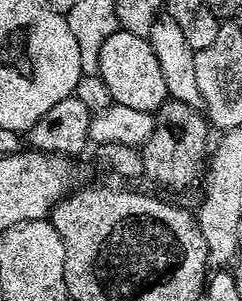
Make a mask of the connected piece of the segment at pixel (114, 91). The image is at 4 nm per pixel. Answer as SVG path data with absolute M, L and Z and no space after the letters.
M121 31L108 35L108 39L104 39L104 47L100 47L97 76L104 79L113 104L157 114L158 108L168 100L156 51L152 51L149 40L140 35Z

